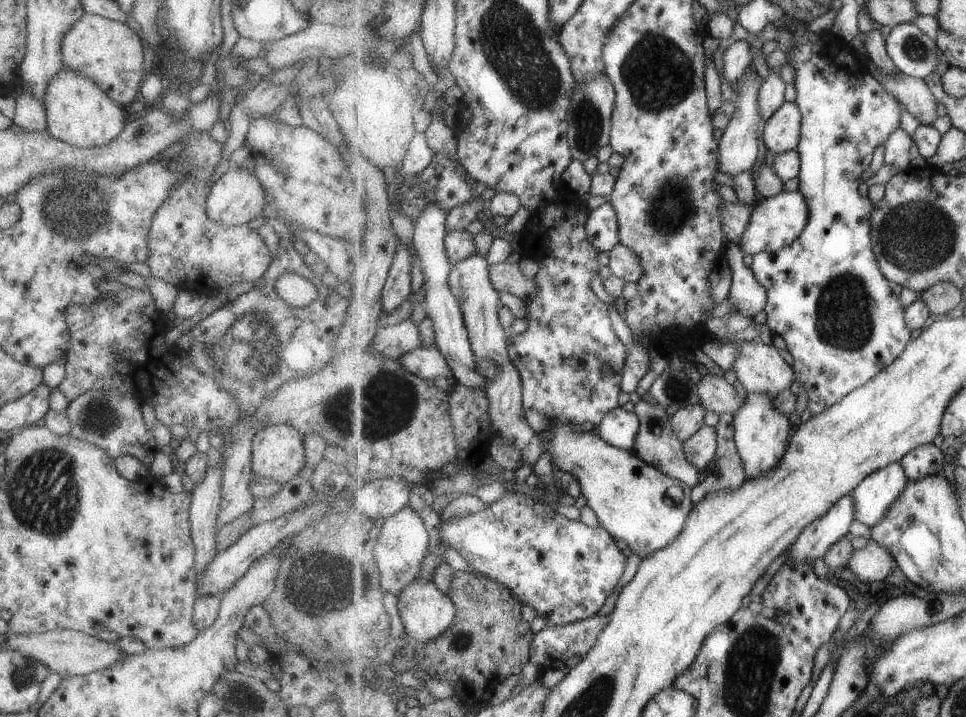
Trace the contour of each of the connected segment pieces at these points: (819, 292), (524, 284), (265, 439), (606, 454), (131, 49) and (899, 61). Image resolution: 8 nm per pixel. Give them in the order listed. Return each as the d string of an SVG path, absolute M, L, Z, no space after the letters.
M781 18L779 23L771 24L776 27L779 25L781 30L784 29L795 38L795 43L789 50L789 65L795 68L796 79L794 85L798 90L798 97L796 100L797 106L800 108L802 114L802 133L801 140L797 150L800 154L801 168L798 176L799 187L801 194L807 198L807 204L809 204L809 222L803 234L795 241L791 246L787 246L777 252L759 252L752 257L752 265L750 266L757 277L757 280L765 286L768 292L768 303L766 306L768 328L772 334L780 335L786 343L788 352L794 359L794 371L796 372L796 380L801 384L802 388L806 391L808 396L808 408L812 413L812 417L825 412L827 408L832 407L833 404L841 402L850 392L853 392L856 388L859 388L862 384L869 382L874 376L877 376L885 368L891 366L897 358L899 358L905 348L908 347L911 342L911 330L906 323L906 308L902 303L901 297L897 296L893 290L891 290L891 284L889 284L888 277L884 272L881 272L881 266L876 253L873 252L872 244L872 216L875 212L875 205L869 196L863 197L859 194L859 179L861 174L865 172L873 162L874 154L877 148L883 145L899 128L901 122L901 106L900 101L896 99L890 92L885 90L882 82L879 82L877 78L873 78L869 71L867 71L866 64L863 62L860 54L855 52L853 48L847 43L843 43L841 46L831 46L829 52L824 49L824 44L821 41L820 35L816 35L806 30L803 22L796 22L796 26L789 27L784 23L785 18Z
M507 262L499 264L491 264L489 272L493 286L500 292L505 292L519 297L522 301L537 296L537 284L534 277L527 278L521 272L521 266L517 262Z
M287 424L267 425L259 429L251 438L250 453L252 474L281 485L297 475L306 464L302 435Z
M555 422L549 430L541 432L539 438L545 438L541 440L542 448L553 456L554 468L577 476L586 504L595 512L599 524L621 543L626 543L641 559L669 546L683 532L683 528L686 528L689 514L694 506L692 488L689 484L671 478L656 466L647 464L633 450L623 450L623 448L609 444L597 434L596 429L587 428L579 432L577 424Z
M83 13L83 16L63 34L61 41L62 68L69 68L87 76L107 96L124 109L138 99L140 80L143 78L143 48L135 31L125 23Z
M901 23L892 28L886 40L889 56L895 66L905 75L918 79L927 78L935 72L939 58L941 43L927 36L921 28L912 23Z

